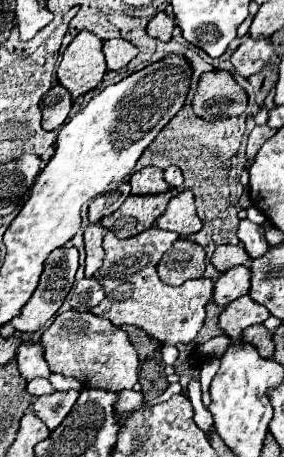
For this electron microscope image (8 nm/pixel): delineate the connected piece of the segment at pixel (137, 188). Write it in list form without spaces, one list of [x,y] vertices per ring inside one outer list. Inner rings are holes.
[[[145,167],[135,171],[129,179],[133,195],[151,195],[151,193],[165,193],[169,191],[167,181],[163,179],[163,171],[157,167]]]

